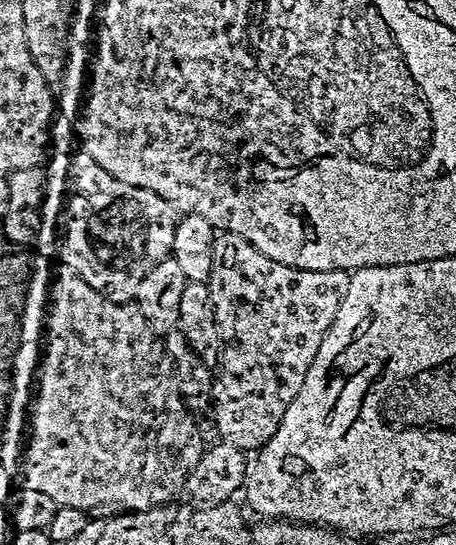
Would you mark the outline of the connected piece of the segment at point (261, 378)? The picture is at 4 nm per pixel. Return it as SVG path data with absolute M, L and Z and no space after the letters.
M226 230L220 231L211 247L213 266L209 287L215 321L223 338L221 365L212 382L210 415L215 415L215 428L226 443L244 450L258 450L277 434L289 402L297 398L309 366L321 350L321 342L337 318L337 310L349 290L351 272L341 270L301 270L273 262L257 250L243 236Z

